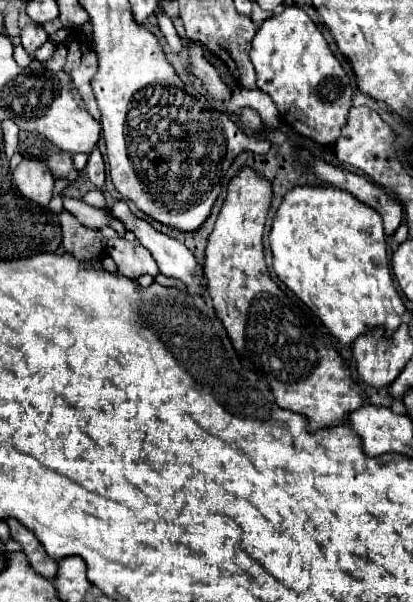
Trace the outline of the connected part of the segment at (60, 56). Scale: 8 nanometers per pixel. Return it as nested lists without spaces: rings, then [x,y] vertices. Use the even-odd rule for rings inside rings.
[[[70,29],[68,37],[56,45],[54,55],[48,61],[44,61],[42,67],[50,71],[68,73],[74,79],[80,95],[84,97],[88,113],[96,121],[100,121],[100,111],[90,83],[92,75],[96,73],[96,53],[92,51],[92,41],[88,35],[84,35],[80,29]]]

